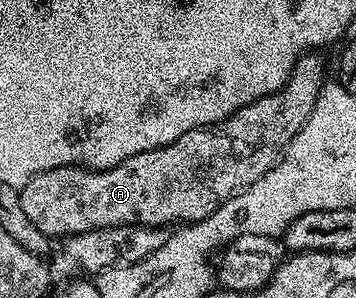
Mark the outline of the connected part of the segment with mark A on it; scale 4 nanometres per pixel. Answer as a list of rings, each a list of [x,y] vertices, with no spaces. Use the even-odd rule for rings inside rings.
[[[318,52],[303,54],[301,60],[294,65],[292,76],[275,94],[269,94],[240,108],[214,126],[201,126],[192,132],[184,132],[184,136],[180,136],[180,140],[172,144],[140,152],[107,170],[87,170],[84,166],[57,166],[44,171],[43,174],[37,174],[20,190],[25,214],[34,218],[37,210],[46,210],[50,218],[82,218],[81,225],[86,228],[131,224],[170,228],[175,224],[199,222],[212,216],[216,208],[232,200],[232,196],[240,196],[244,188],[252,188],[252,184],[256,184],[256,180],[260,180],[264,172],[271,170],[281,159],[286,145],[294,139],[296,132],[304,128],[328,78],[326,62],[320,55]]]

